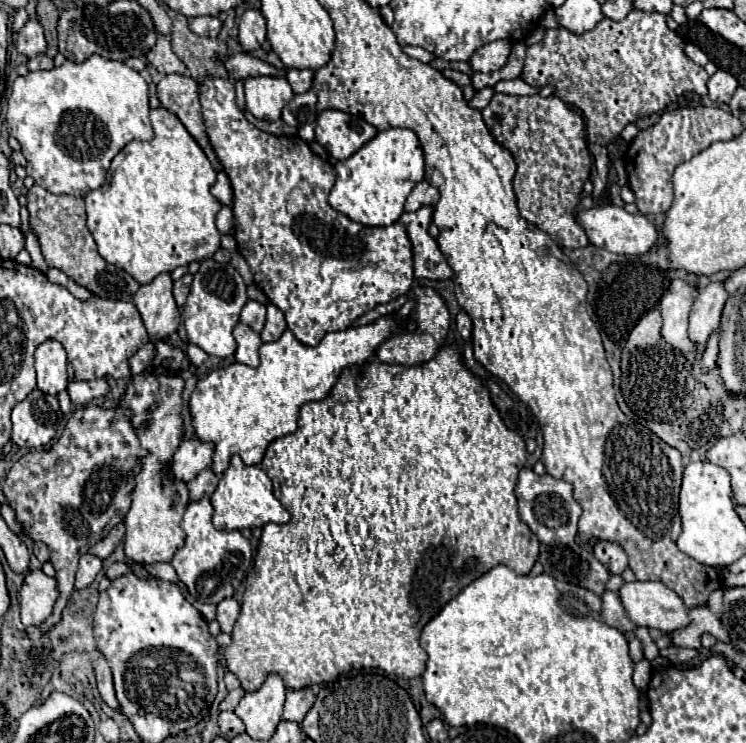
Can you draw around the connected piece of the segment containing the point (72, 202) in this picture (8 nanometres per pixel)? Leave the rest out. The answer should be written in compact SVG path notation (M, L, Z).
M32 186L26 194L28 198L28 212L30 212L30 226L38 236L38 244L42 248L44 260L48 268L62 270L70 280L78 286L88 288L98 298L108 300L126 300L130 302L140 284L126 274L124 270L108 264L96 248L94 238L86 228L86 214L84 214L84 199L77 196L60 194L56 196L42 186Z

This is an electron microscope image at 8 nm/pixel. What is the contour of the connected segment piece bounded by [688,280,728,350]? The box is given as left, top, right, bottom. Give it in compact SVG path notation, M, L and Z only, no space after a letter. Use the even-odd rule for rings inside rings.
M710 282L696 298L690 312L690 340L696 344L696 350L706 346L706 340L712 330L720 326L722 306L726 304L726 288L724 282Z

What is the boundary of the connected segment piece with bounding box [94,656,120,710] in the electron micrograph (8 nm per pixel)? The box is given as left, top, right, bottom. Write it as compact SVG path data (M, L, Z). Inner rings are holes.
M98 656L98 660L94 660L94 676L96 676L96 682L98 682L98 690L100 690L102 700L104 700L108 706L120 710L118 700L116 700L116 696L114 696L112 672L110 672L110 666L108 666L108 662L106 662L104 656Z

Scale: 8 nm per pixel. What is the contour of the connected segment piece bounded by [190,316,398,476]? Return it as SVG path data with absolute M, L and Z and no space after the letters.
M382 316L366 326L330 332L312 348L300 344L286 330L276 342L262 344L258 368L234 362L200 378L190 396L190 418L194 438L214 446L210 470L220 476L228 468L232 454L238 454L248 466L260 464L272 440L296 430L300 406L326 398L340 372L372 358L374 350L394 334L396 326L398 322L392 316Z

